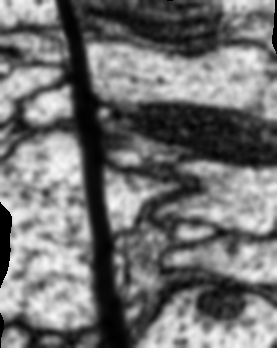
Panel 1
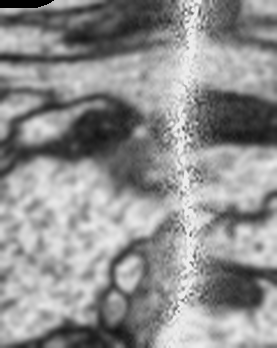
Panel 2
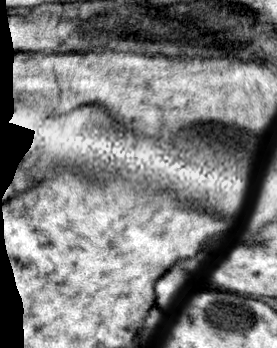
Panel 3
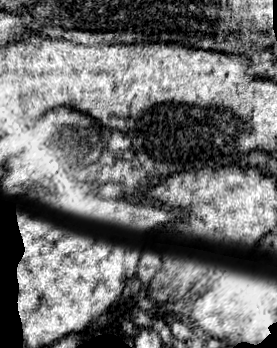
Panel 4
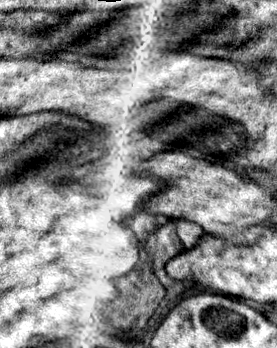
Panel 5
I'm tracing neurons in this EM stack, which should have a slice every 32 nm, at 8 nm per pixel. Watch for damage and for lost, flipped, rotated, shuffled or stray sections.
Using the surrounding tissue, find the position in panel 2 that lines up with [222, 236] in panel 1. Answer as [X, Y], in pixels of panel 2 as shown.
[222, 219]

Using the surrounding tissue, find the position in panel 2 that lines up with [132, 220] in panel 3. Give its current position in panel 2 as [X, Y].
[93, 200]

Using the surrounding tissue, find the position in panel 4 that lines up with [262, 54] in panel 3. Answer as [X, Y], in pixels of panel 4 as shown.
[223, 45]

